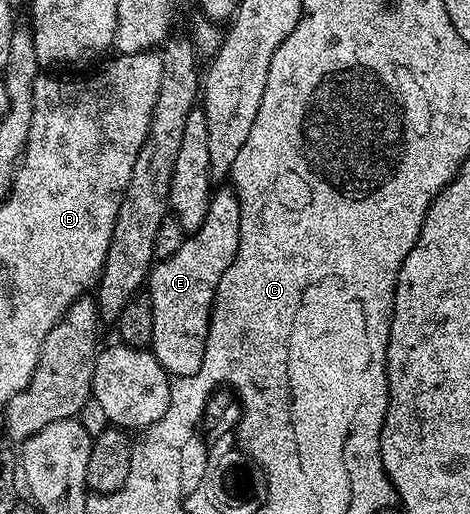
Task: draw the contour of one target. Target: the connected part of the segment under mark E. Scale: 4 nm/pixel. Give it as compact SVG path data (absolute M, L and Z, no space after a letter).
M218 187L213 190L204 223L183 240L176 255L168 255L168 259L158 261L151 268L148 296L152 307L152 339L149 348L171 378L196 375L196 371L200 371L210 330L210 313L214 310L214 292L224 271L234 262L239 243L238 196L233 188Z

